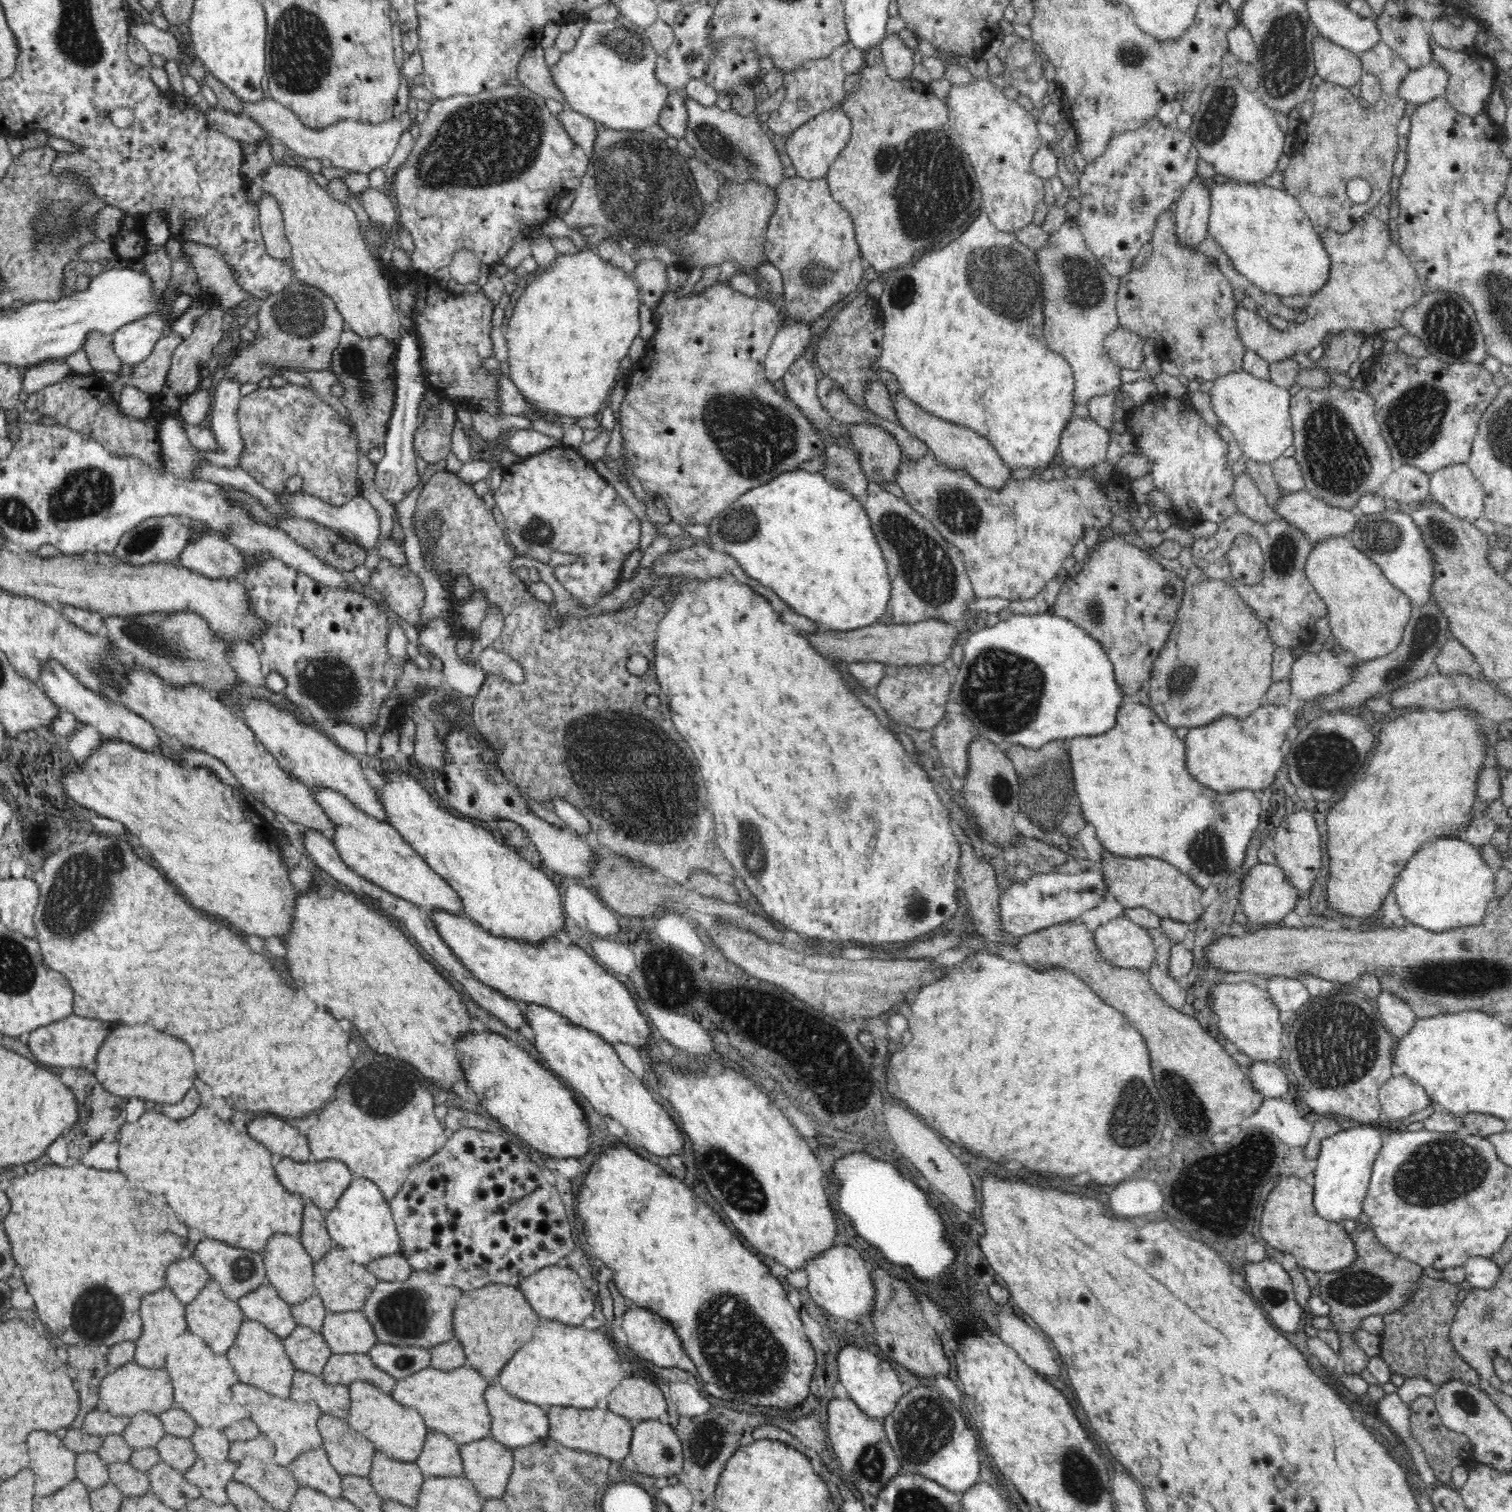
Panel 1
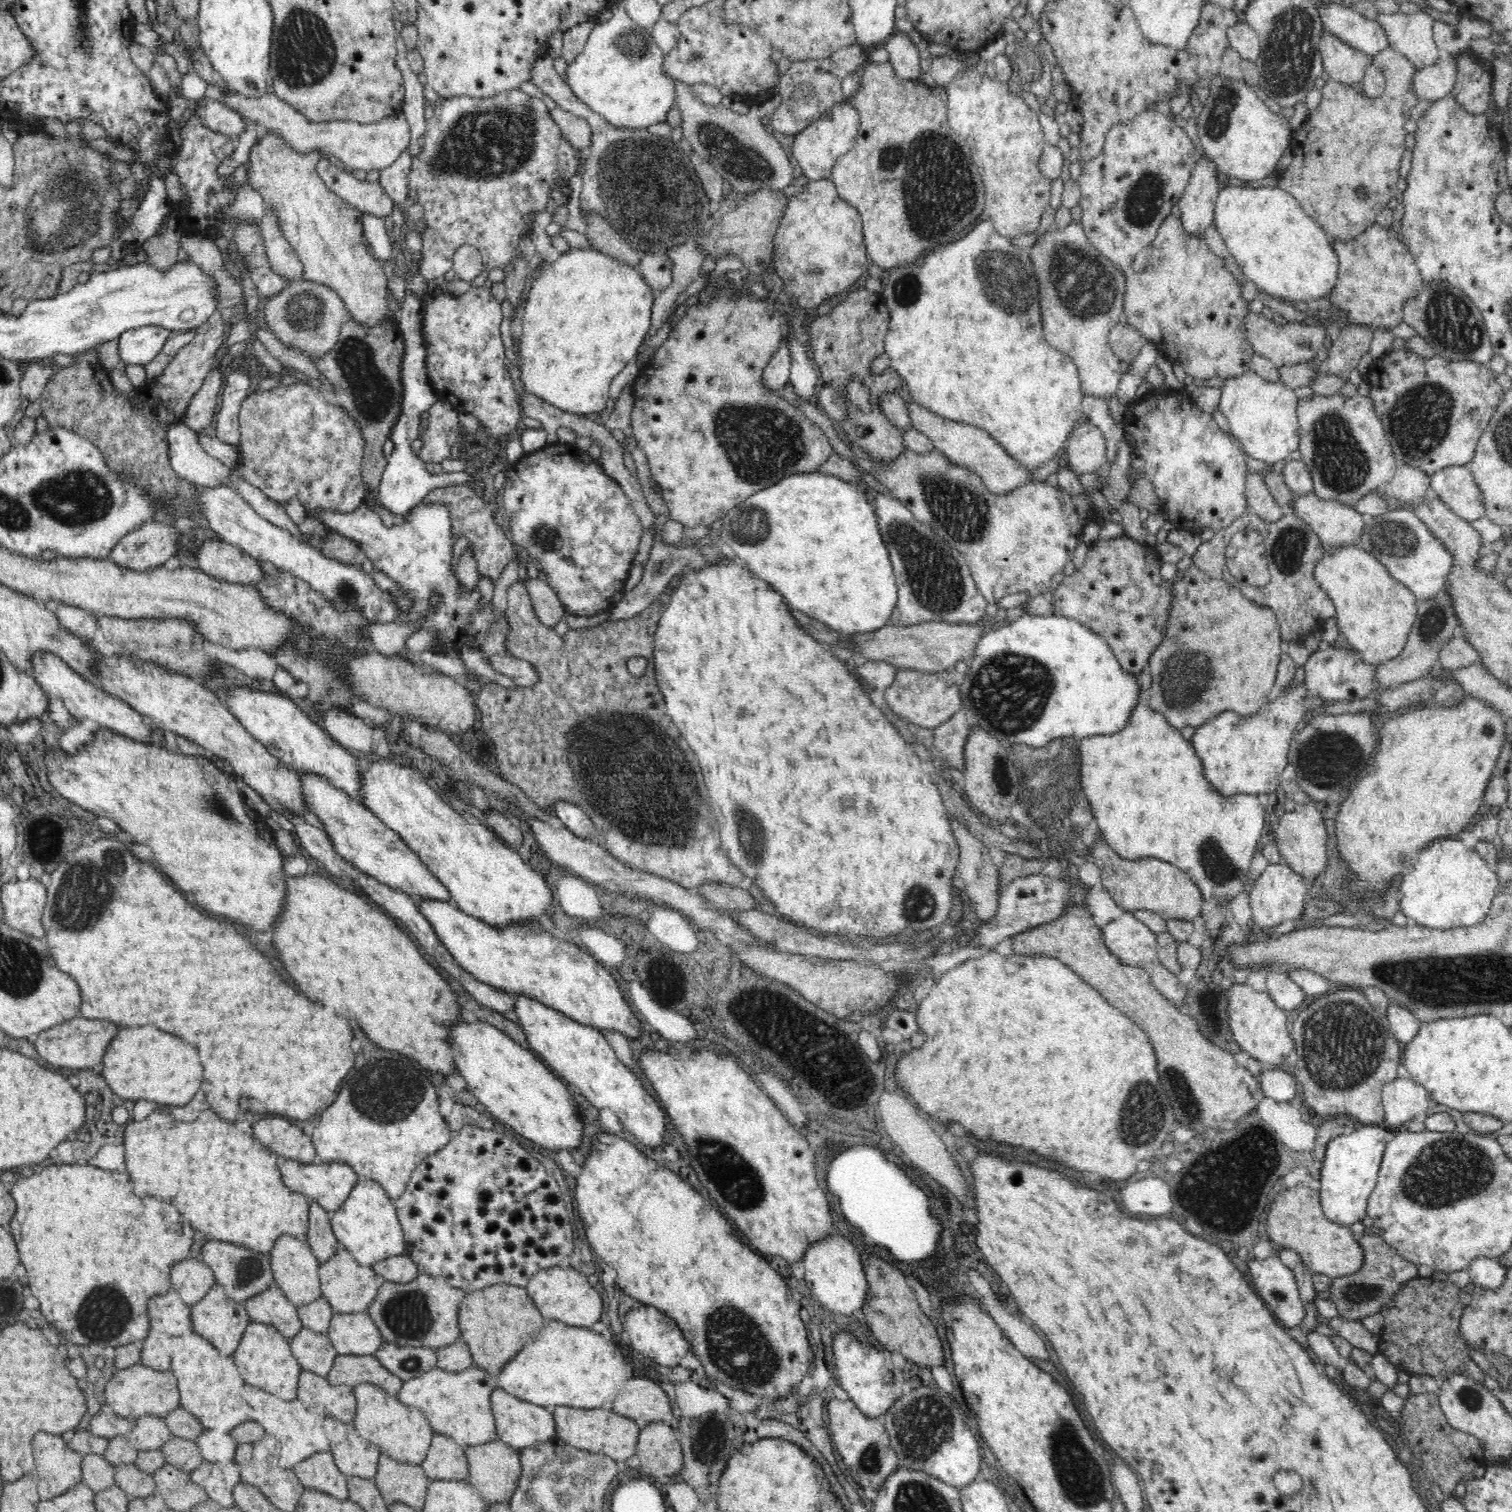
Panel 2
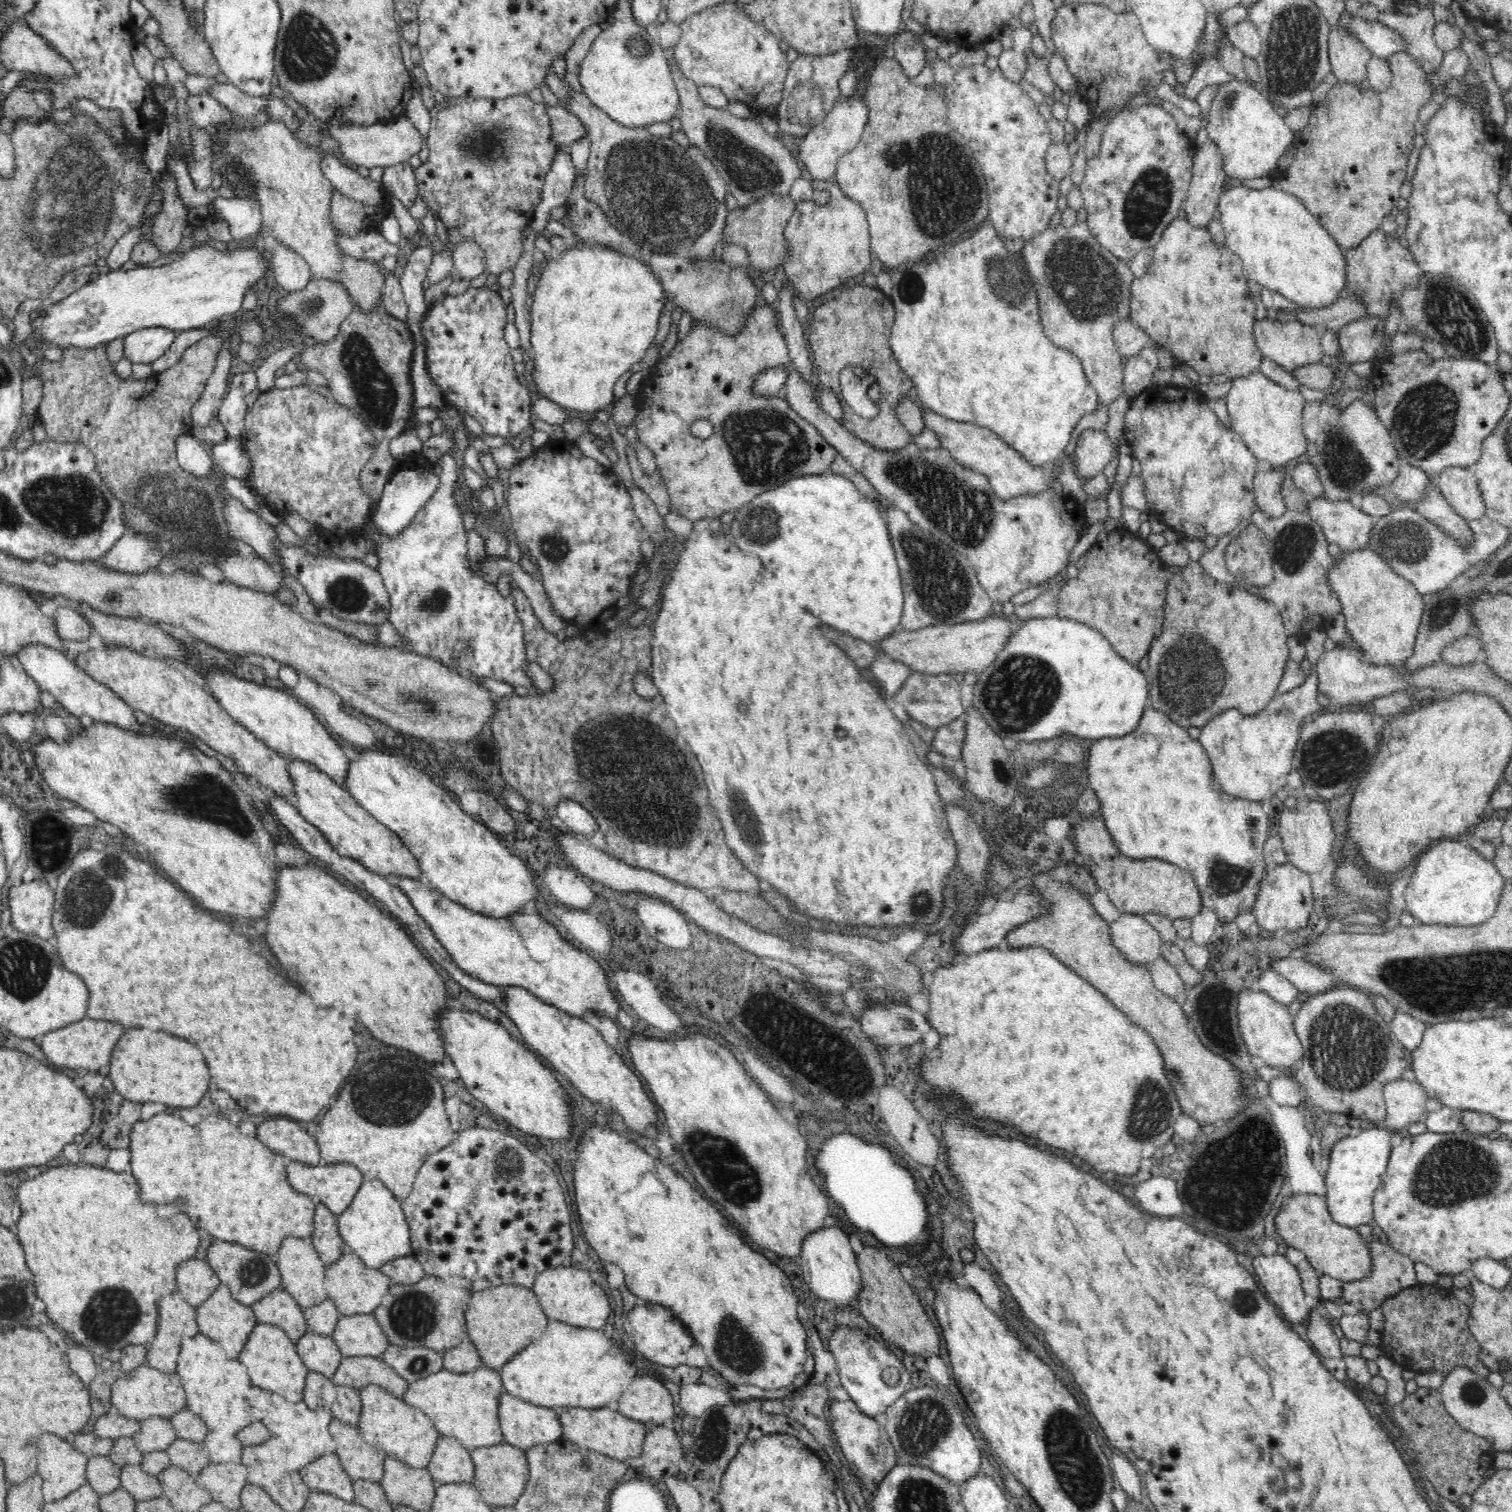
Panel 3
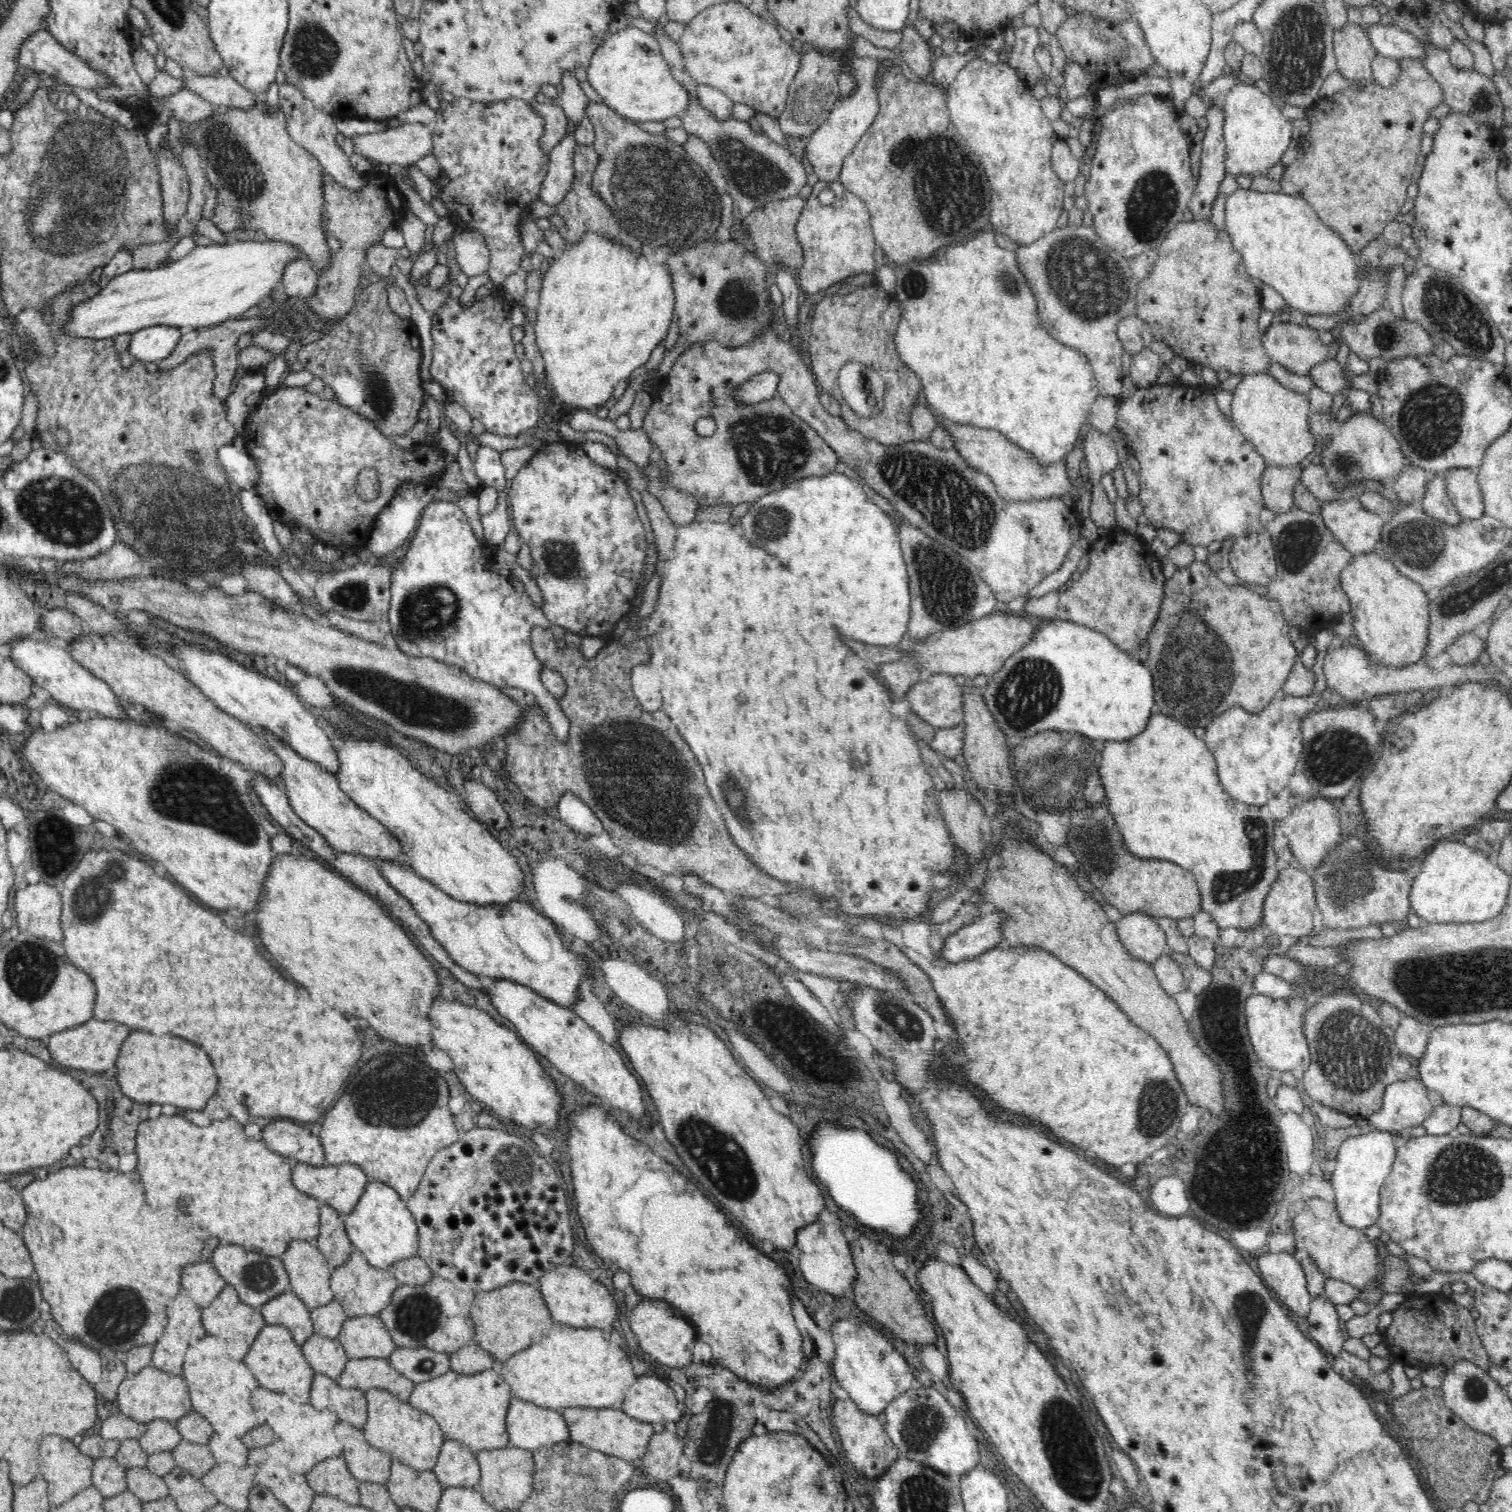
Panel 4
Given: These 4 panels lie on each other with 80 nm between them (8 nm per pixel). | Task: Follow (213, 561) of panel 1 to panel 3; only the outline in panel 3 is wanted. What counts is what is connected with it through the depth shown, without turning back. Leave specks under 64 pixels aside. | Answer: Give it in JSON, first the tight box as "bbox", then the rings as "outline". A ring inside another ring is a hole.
{"bbox":[217,554,283,597],"outline":[[[218,554],[217,566],[231,584],[236,583],[244,588],[264,592],[273,597],[283,584],[282,577],[278,575],[272,565],[264,560],[258,560],[258,558],[244,558],[240,554]]]}

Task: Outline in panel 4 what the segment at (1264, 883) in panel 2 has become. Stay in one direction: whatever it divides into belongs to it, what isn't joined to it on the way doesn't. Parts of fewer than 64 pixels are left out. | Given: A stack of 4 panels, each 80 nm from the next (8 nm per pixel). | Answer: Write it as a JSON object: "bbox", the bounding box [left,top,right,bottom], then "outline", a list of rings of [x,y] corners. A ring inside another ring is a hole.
{"bbox":[1261,864,1316,941],"outline":[[[1293,864],[1289,868],[1278,870],[1278,880],[1270,888],[1264,906],[1262,906],[1261,924],[1267,926],[1272,934],[1283,941],[1308,938],[1309,934],[1314,934],[1312,914],[1316,906],[1312,877],[1306,873],[1304,868]]]}

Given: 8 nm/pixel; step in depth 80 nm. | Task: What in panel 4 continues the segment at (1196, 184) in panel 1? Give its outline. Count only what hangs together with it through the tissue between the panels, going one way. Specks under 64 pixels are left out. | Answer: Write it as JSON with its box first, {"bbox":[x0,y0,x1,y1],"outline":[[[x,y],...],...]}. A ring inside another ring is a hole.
{"bbox":[1189,102,1225,220],"outline":[[[1214,102],[1205,114],[1208,121],[1200,156],[1201,168],[1196,180],[1197,188],[1189,203],[1193,220],[1209,220],[1210,209],[1219,195],[1219,188],[1225,174],[1225,141],[1223,138],[1224,109]]]}

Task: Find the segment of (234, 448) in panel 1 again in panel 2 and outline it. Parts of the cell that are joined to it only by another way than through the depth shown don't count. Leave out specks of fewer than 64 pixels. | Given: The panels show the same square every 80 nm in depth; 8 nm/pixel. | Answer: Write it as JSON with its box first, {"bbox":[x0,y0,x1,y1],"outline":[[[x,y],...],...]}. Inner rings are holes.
{"bbox":[216,370,250,446],"outline":[[[242,370],[233,372],[224,382],[224,392],[220,396],[220,404],[216,410],[216,436],[225,443],[238,446],[240,442],[240,421],[239,412],[242,402],[247,398],[248,388],[250,388],[250,376]]]}

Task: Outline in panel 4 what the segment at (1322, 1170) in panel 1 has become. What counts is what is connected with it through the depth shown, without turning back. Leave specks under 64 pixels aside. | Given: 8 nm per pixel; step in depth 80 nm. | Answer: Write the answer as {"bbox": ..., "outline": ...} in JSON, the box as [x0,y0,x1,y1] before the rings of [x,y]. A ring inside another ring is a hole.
{"bbox":[1329,1131,1397,1230],"outline":[[[1386,1131],[1369,1132],[1347,1138],[1339,1147],[1334,1172],[1329,1181],[1335,1192],[1338,1217],[1344,1224],[1365,1230],[1378,1223],[1380,1215],[1380,1192],[1386,1177],[1392,1172],[1397,1149],[1394,1146],[1394,1134]]]}

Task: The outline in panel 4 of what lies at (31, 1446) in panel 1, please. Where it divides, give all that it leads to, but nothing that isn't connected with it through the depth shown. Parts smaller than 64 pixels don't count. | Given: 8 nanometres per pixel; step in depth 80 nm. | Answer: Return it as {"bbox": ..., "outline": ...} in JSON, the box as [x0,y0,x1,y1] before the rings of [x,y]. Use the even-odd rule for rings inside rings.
{"bbox":[39,1436,94,1506],"outline":[[[48,1436],[40,1444],[39,1450],[46,1450],[46,1452],[42,1452],[42,1456],[39,1454],[39,1474],[47,1482],[46,1493],[48,1493],[51,1505],[60,1506],[66,1500],[74,1498],[74,1495],[81,1490],[92,1487],[94,1460],[83,1454],[71,1439],[62,1438],[62,1436]]]}

